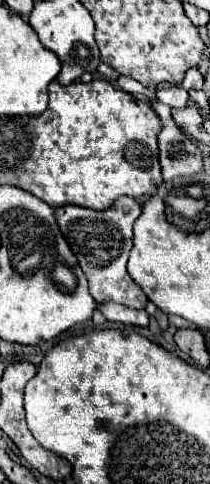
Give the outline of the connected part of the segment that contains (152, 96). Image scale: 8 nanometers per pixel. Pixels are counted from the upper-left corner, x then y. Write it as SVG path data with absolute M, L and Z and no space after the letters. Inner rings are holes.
M120 76L117 79L117 85L120 89L130 94L145 94L150 100L157 100L156 92L149 90L147 87L130 77Z

